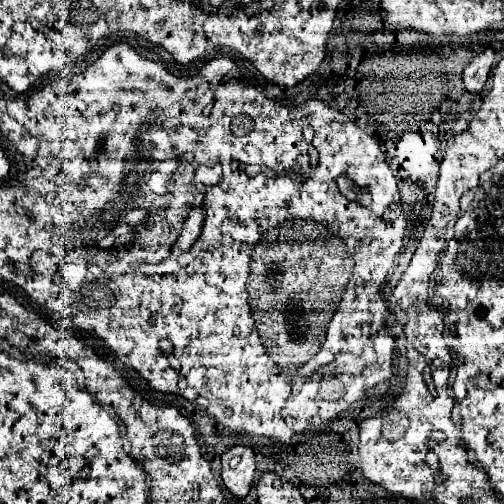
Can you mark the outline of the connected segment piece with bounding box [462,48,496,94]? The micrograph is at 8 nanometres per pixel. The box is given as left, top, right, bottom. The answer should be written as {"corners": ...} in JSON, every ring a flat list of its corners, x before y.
{"corners":[[488,48,484,50,480,56,476,56,466,68,464,68,464,74,462,74,462,80,464,80,464,88,470,92,470,94,478,94,484,84,486,84,486,78,488,78,488,70,492,68,494,64,494,50]]}

